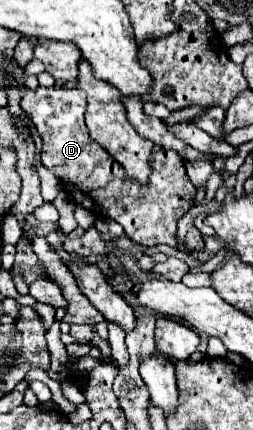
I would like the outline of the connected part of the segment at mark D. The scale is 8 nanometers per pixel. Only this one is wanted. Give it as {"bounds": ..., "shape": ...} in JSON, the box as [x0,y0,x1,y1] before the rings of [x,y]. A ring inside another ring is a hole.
{"bounds":[20,85,196,251],"shape":[[[58,85],[38,87],[34,91],[20,87],[20,91],[20,107],[32,117],[32,123],[36,125],[44,141],[42,163],[62,181],[62,189],[76,205],[94,211],[94,215],[120,223],[124,227],[124,233],[138,245],[154,247],[166,243],[182,251],[186,249],[176,237],[176,225],[194,205],[196,187],[190,183],[184,161],[176,151],[154,151],[154,163],[148,183],[140,185],[136,179],[130,179],[126,175],[120,163],[116,163],[98,143],[90,139],[84,123],[84,91],[62,89]]]}

